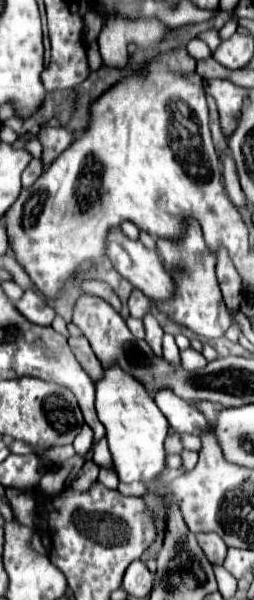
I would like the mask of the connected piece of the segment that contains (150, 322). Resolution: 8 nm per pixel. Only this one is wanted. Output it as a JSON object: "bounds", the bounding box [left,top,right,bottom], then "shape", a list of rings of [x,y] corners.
{"bounds":[143,311,163,353],"shape":[[[149,311],[143,317],[145,323],[145,341],[149,341],[149,345],[153,345],[153,349],[157,349],[157,353],[161,353],[161,339],[163,339],[163,329],[157,323],[157,319],[153,317],[153,313]]]}

